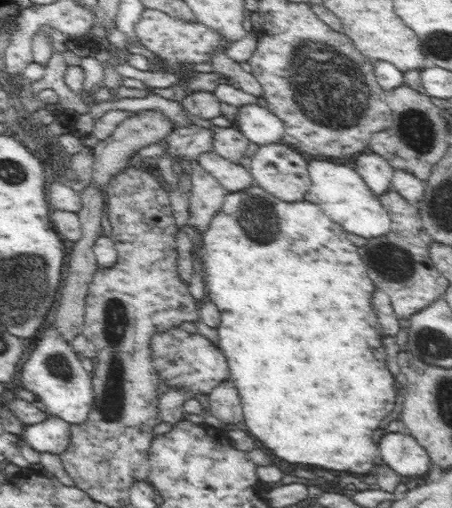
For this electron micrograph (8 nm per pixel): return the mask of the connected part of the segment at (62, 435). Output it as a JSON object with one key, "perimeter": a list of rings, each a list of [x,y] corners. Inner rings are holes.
{"perimeter":[[[47,414],[44,421],[24,427],[21,443],[26,443],[39,452],[60,455],[68,447],[70,424],[61,417]]]}

